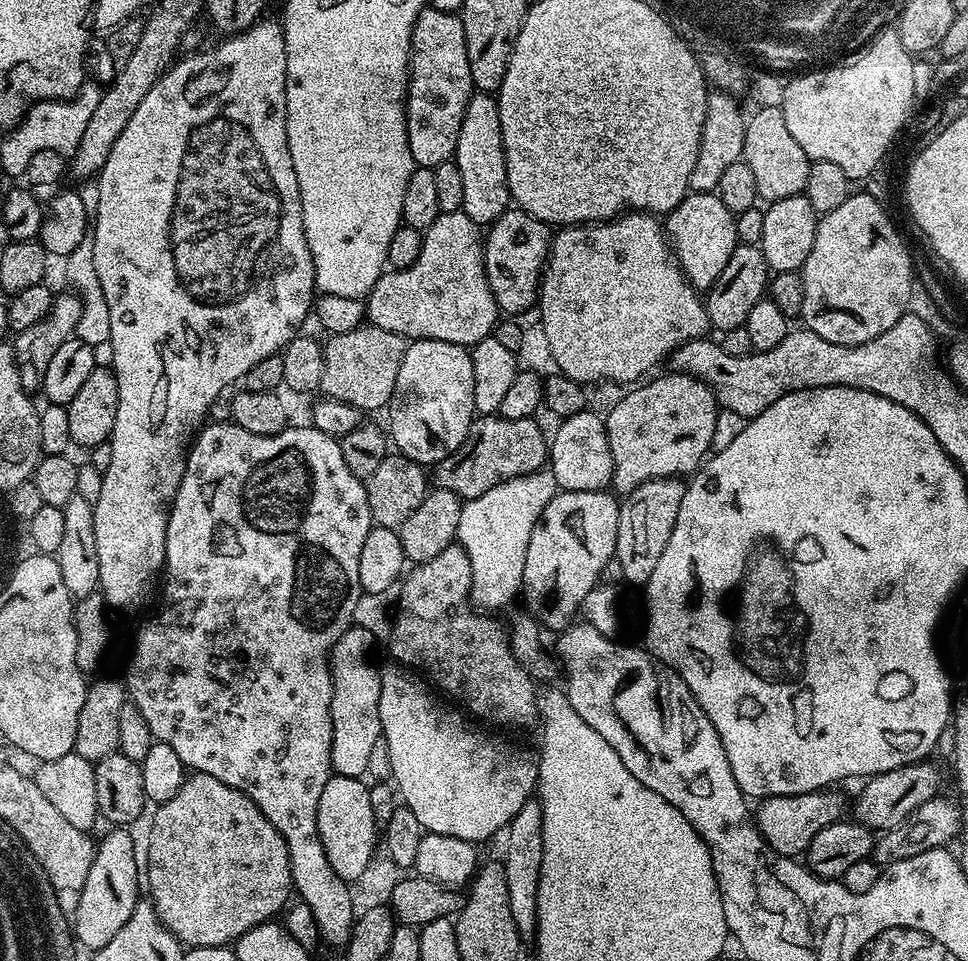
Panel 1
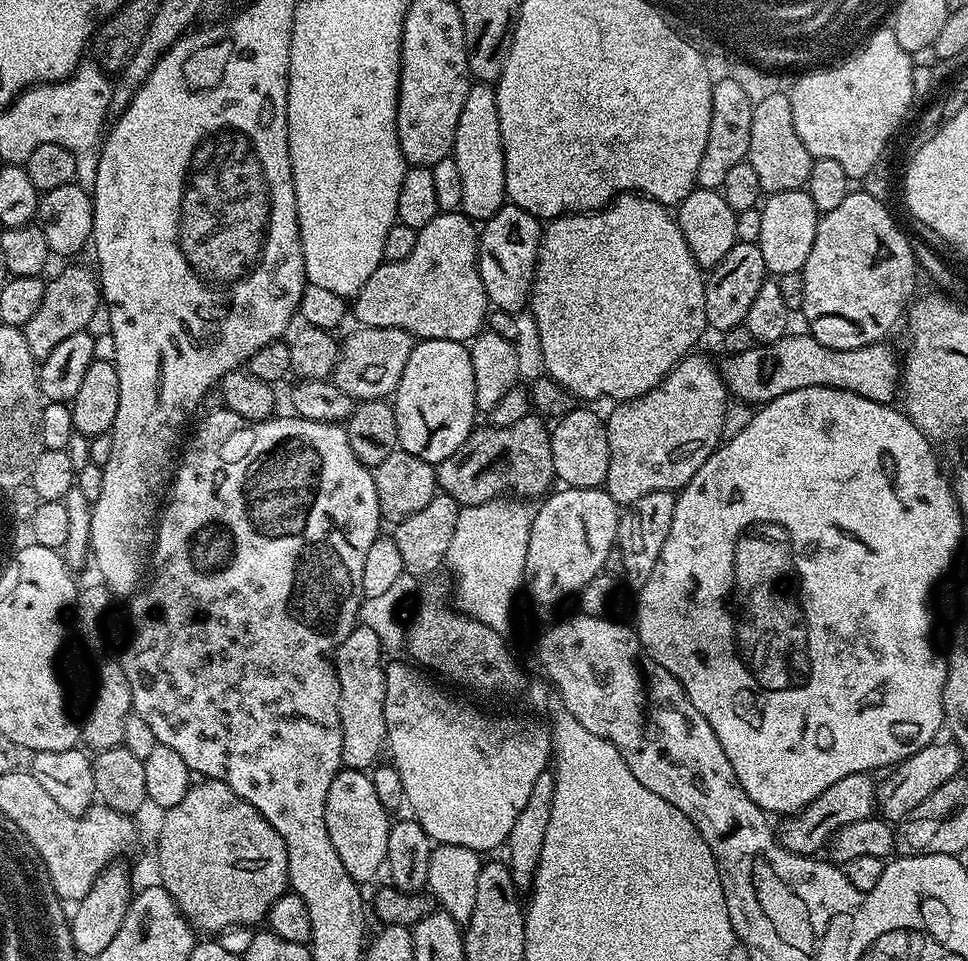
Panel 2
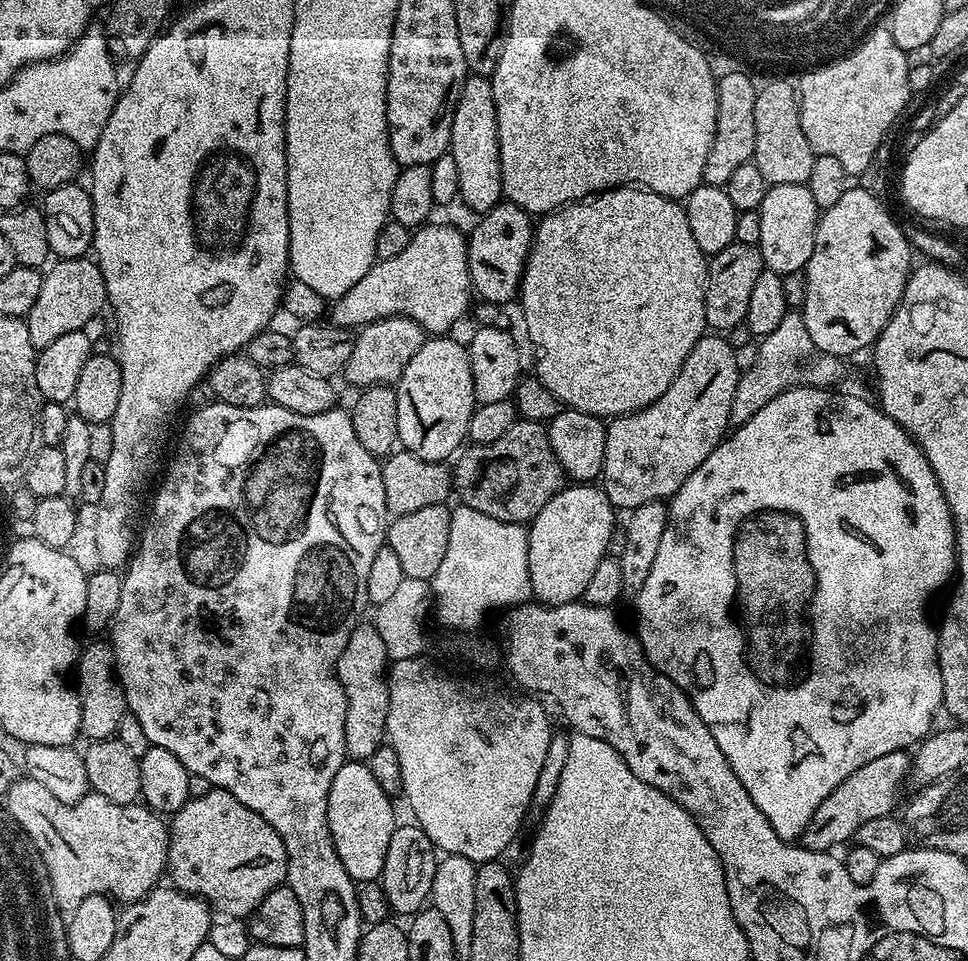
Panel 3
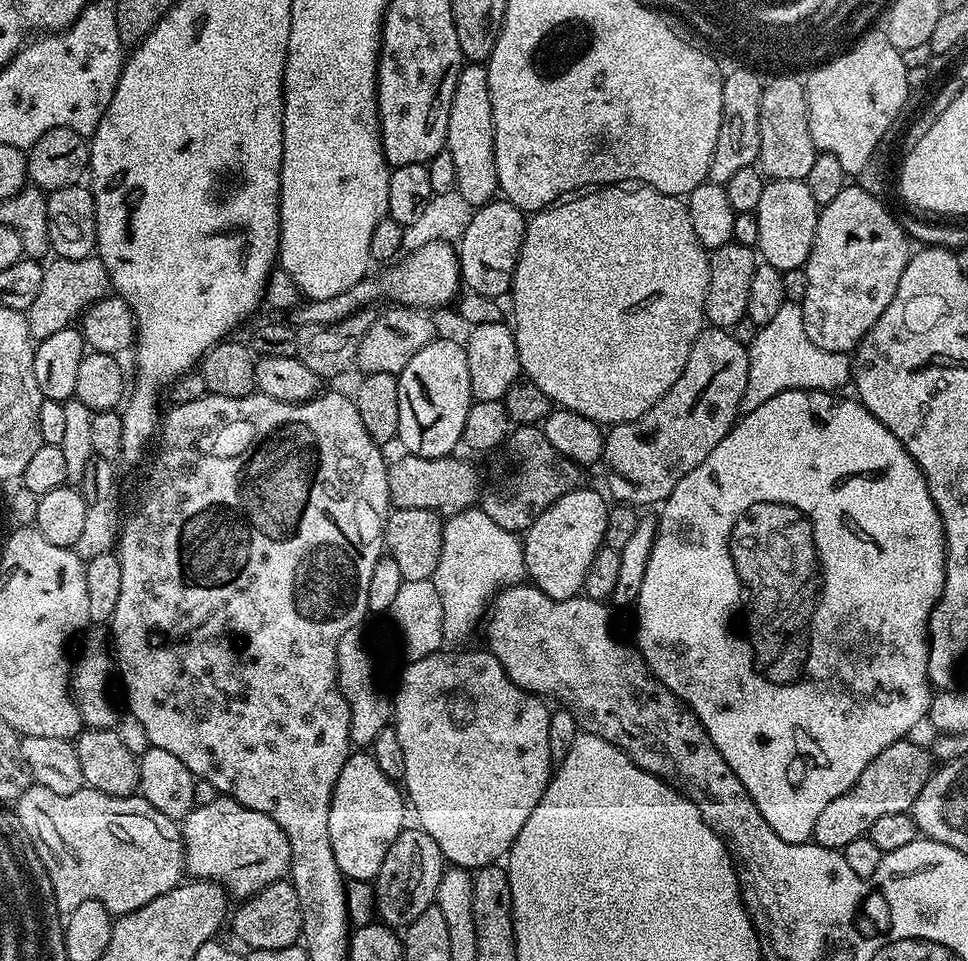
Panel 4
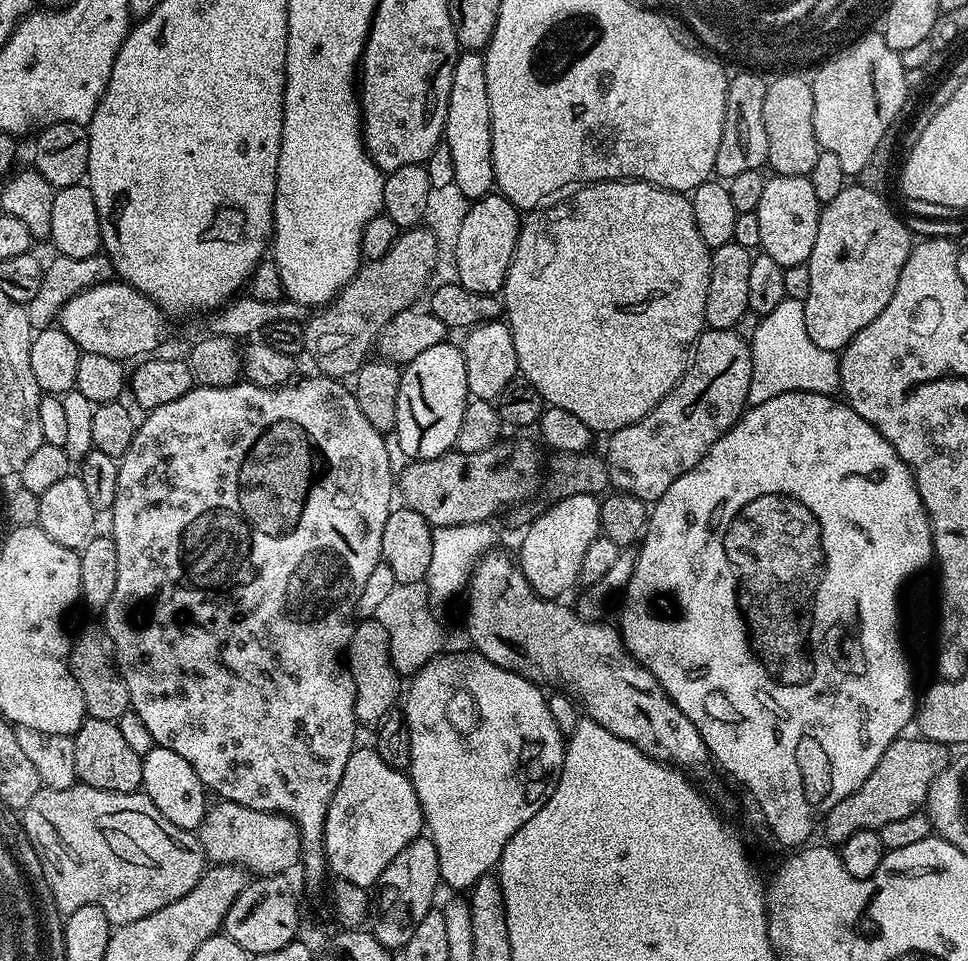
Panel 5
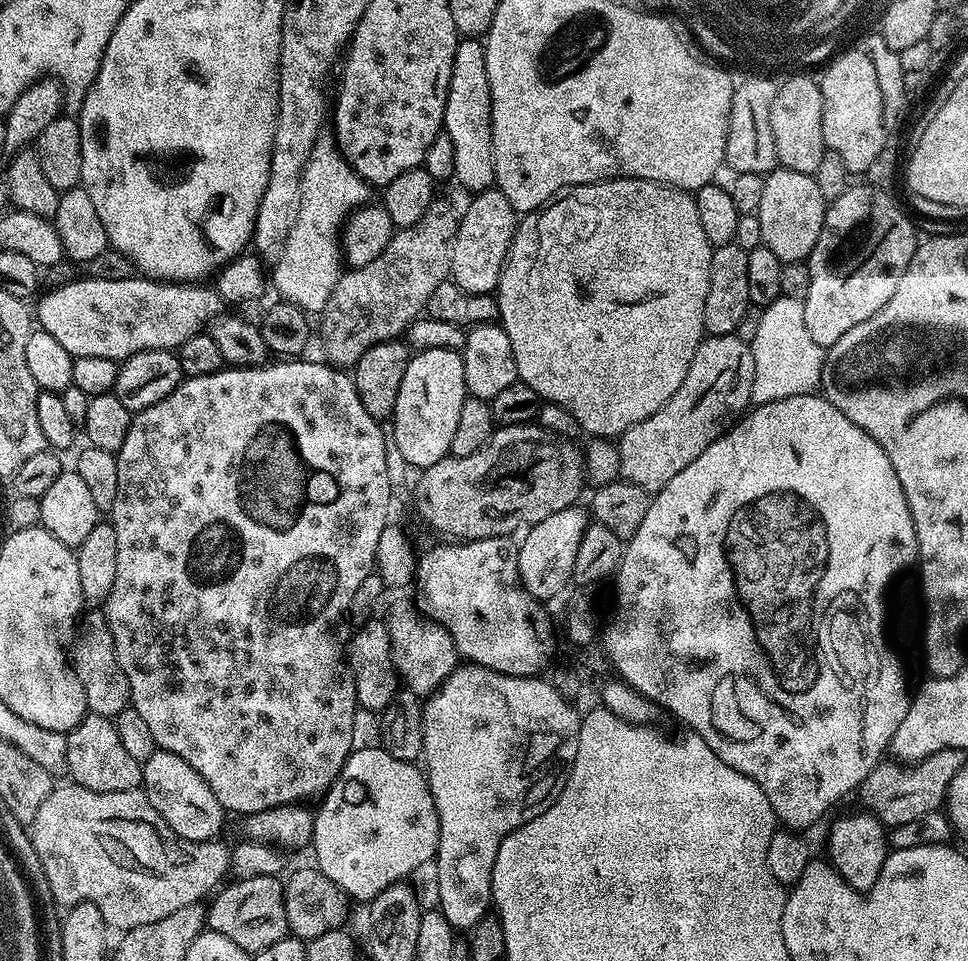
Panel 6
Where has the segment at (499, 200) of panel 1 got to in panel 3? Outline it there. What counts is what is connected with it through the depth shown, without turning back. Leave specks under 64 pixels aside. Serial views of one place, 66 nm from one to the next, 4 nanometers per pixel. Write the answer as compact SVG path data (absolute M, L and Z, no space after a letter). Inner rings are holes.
M469 75L464 81L454 110L450 130L450 151L458 165L458 197L475 214L489 212L504 196L502 162L498 142L498 114L494 106L494 90L487 76Z

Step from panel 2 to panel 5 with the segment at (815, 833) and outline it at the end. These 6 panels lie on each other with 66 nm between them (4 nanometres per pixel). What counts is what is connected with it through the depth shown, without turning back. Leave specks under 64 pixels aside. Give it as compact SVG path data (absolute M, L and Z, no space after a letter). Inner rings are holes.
M915 739L895 740L886 754L882 754L878 766L870 770L870 778L866 778L866 782L862 782L862 786L858 786L854 794L828 811L822 821L822 832L824 828L829 845L839 846L846 838L850 838L850 834L858 834L867 828L879 830L886 826L886 822L898 822L925 807L934 778L938 778L938 774L942 774L942 770L949 766L950 748L949 745L933 740Z

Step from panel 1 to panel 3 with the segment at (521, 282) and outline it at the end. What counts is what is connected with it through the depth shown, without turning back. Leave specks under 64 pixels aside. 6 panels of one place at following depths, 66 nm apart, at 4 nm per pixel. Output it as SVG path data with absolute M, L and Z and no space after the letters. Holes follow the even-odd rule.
M511 202L496 204L479 217L480 220L473 226L468 237L468 269L472 279L472 287L475 295L481 301L489 304L507 305L508 300L515 301L520 291L520 279L524 276L524 264L528 260L528 251L532 249L532 234L534 231L534 220L529 213L524 212L519 206Z

